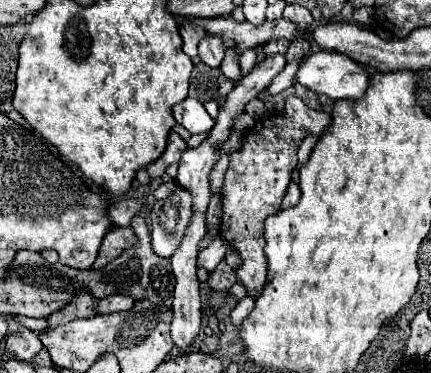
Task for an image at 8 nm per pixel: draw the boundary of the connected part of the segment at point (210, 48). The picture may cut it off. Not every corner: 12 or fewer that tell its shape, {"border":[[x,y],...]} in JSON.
{"border":[[209,34],[199,42],[199,56],[211,68],[219,68],[225,46]]}

